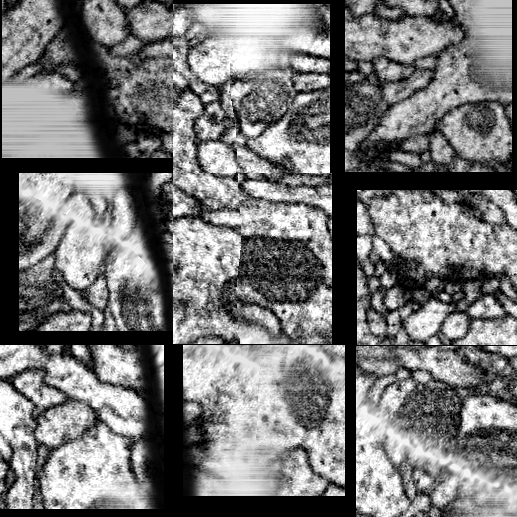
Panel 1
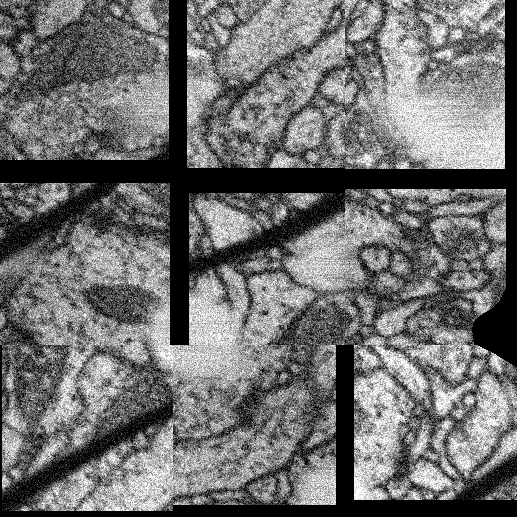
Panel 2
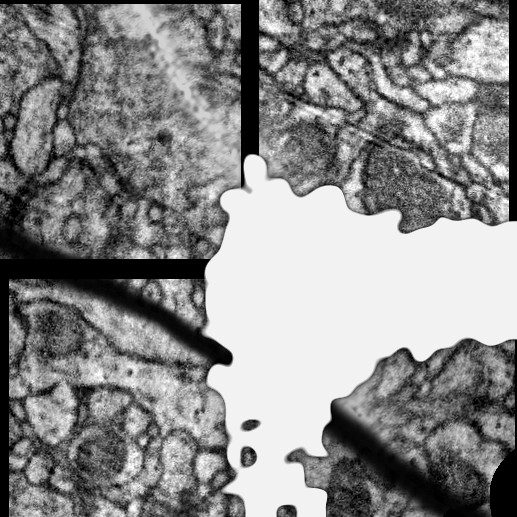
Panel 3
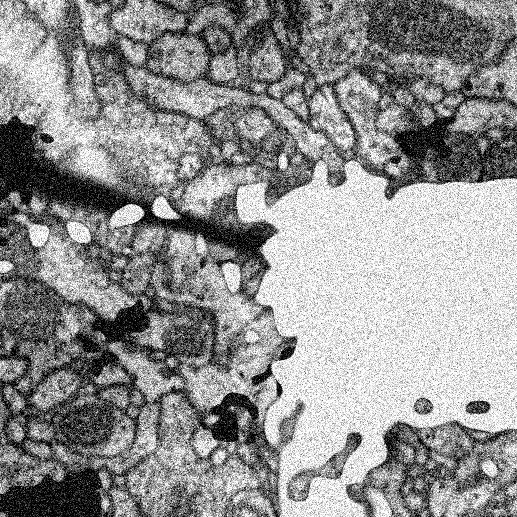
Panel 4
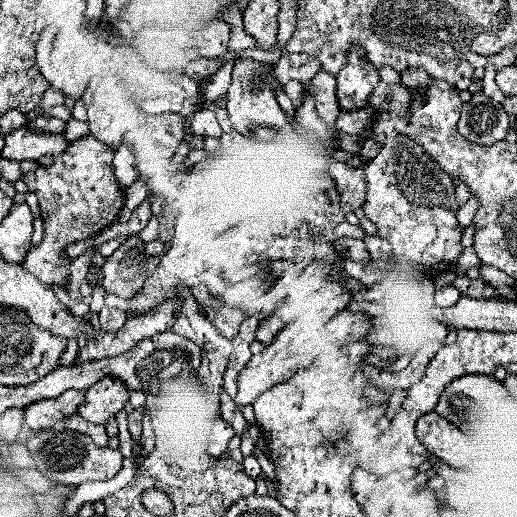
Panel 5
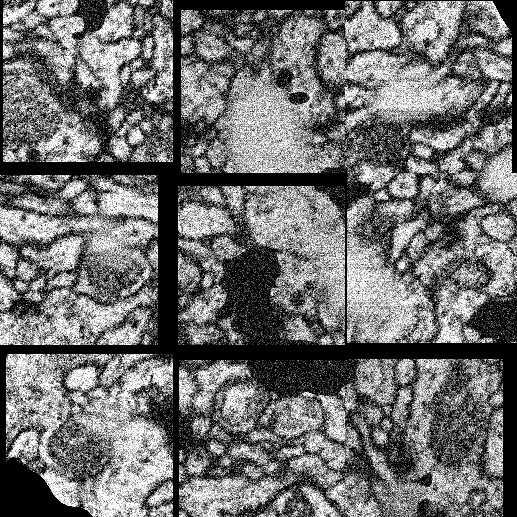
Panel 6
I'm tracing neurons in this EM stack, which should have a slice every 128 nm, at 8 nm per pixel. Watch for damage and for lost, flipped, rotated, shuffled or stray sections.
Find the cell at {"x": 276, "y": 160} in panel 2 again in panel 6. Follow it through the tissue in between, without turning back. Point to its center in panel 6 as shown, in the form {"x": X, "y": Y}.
{"x": 12, "y": 226}

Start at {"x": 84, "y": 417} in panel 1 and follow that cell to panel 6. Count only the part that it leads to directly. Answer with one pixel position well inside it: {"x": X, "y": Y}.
{"x": 62, "y": 255}

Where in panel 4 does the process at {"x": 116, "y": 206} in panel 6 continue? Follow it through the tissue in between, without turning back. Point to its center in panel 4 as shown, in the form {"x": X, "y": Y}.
{"x": 220, "y": 207}

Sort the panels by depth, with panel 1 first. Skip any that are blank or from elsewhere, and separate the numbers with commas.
1, 2, 3, 4, 5, 6

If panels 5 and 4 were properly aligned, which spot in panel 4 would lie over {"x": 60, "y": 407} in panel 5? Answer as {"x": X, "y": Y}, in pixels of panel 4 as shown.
{"x": 79, "y": 373}

